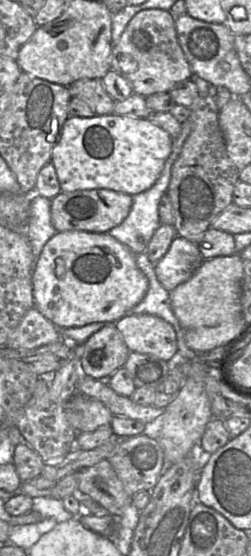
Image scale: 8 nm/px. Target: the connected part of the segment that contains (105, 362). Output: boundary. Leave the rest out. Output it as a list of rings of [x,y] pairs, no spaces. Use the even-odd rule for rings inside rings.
[[[106,324],[81,346],[81,365],[84,374],[105,380],[125,366],[129,349],[115,324]]]

